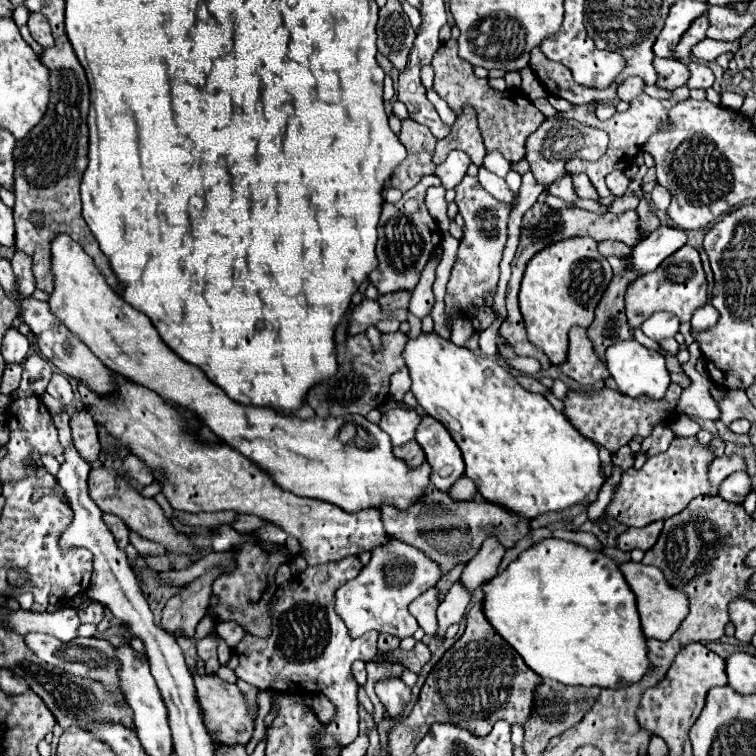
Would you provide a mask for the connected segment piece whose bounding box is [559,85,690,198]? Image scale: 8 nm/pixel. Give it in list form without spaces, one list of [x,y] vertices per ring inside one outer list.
[[[687,85],[675,89],[671,100],[658,100],[647,96],[647,94],[641,94],[641,96],[637,96],[631,102],[631,106],[629,106],[627,112],[621,112],[621,114],[617,112],[607,122],[599,122],[595,118],[595,112],[593,112],[591,106],[577,106],[575,110],[569,110],[569,112],[559,114],[565,120],[567,118],[573,118],[573,120],[579,120],[581,124],[587,124],[587,126],[593,126],[593,128],[599,128],[599,130],[607,130],[609,132],[609,150],[607,150],[607,154],[603,158],[599,158],[597,162],[583,162],[583,160],[577,158],[569,160],[569,174],[579,174],[579,172],[587,174],[589,180],[593,182],[593,186],[597,188],[597,192],[599,192],[601,198],[611,196],[611,192],[609,192],[609,188],[605,184],[605,176],[609,172],[613,172],[613,170],[625,170],[627,166],[631,166],[633,160],[635,160],[635,156],[637,156],[637,152],[647,142],[647,138],[651,138],[663,124],[667,124],[671,106],[675,106],[679,100],[685,100],[685,98],[689,97],[690,89]]]

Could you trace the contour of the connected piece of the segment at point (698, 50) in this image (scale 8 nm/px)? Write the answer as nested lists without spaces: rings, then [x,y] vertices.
[[[705,38],[691,48],[691,56],[695,56],[697,60],[703,60],[703,62],[713,62],[719,54],[737,52],[737,50],[739,50],[739,40],[737,42],[721,42],[721,40]]]

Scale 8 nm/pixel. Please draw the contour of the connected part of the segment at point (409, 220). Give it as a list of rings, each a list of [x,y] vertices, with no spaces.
[[[425,176],[415,188],[403,194],[397,204],[383,206],[383,214],[379,220],[379,242],[377,242],[377,258],[379,258],[379,274],[371,274],[369,280],[375,284],[379,294],[395,292],[395,290],[413,290],[419,282],[419,274],[431,252],[441,242],[441,230],[433,216],[425,206],[425,194],[431,186],[439,186],[441,180],[437,176]]]

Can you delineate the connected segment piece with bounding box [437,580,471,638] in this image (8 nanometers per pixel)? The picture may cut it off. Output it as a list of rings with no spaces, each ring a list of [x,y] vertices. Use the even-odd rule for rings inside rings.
[[[457,580],[449,588],[449,592],[445,594],[445,600],[437,608],[437,620],[439,620],[437,636],[443,638],[447,626],[451,626],[451,624],[455,624],[455,622],[459,622],[463,618],[469,600],[471,600],[471,592],[463,586],[461,580]]]

